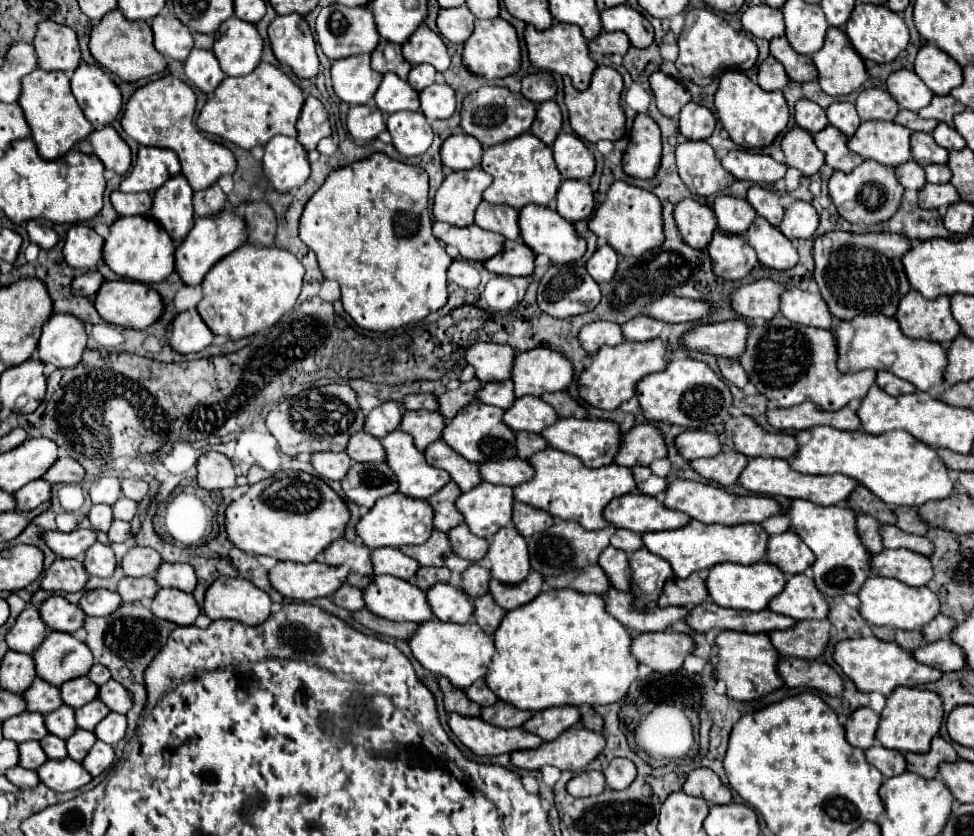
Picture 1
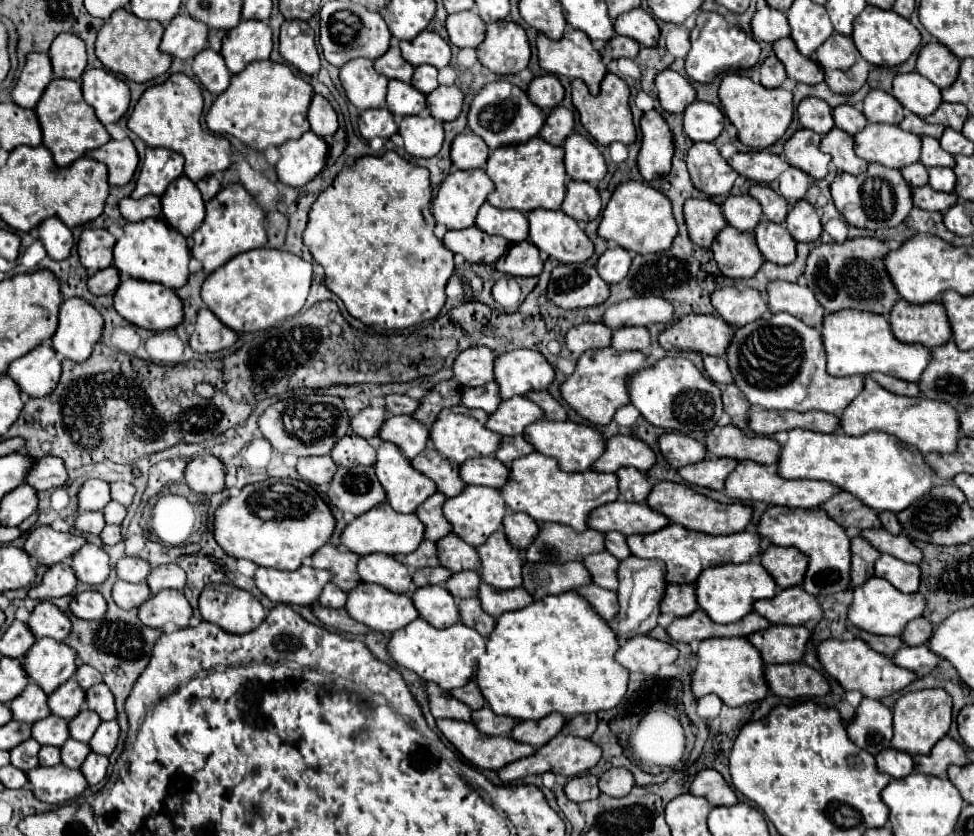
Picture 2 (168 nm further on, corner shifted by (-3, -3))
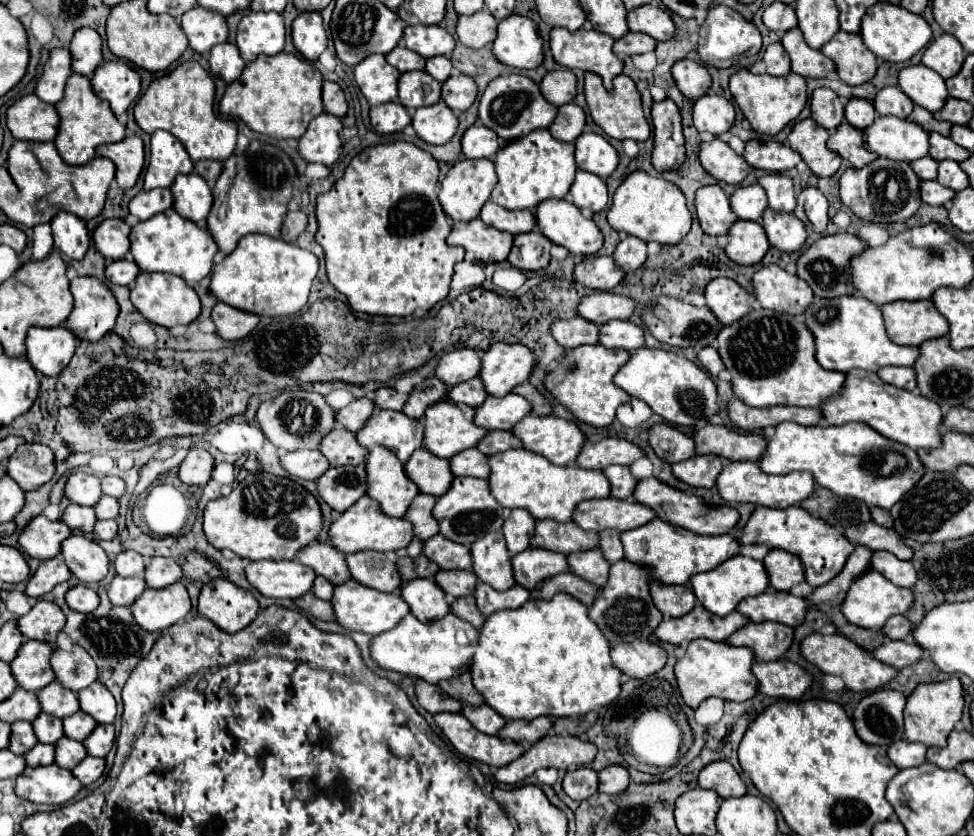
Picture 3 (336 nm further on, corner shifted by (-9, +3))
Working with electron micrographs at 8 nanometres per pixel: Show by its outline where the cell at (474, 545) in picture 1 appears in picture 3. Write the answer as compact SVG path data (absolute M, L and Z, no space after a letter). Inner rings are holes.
M434 535L428 541L424 541L422 553L430 561L436 561L436 565L440 565L440 569L446 569L446 571L448 569L470 569L472 567L470 549L460 545L460 543L452 543L442 535Z

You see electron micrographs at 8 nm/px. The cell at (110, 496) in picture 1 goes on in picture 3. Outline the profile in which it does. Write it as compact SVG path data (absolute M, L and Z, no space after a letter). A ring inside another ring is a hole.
M72 473L66 481L64 495L70 499L70 503L94 507L96 501L102 497L100 479L88 473Z

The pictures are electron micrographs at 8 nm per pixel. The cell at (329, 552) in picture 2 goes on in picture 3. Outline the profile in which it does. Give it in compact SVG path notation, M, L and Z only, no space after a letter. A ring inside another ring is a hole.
M316 543L300 549L296 561L308 565L310 569L314 569L318 575L326 577L334 585L340 585L350 579L344 555L328 543Z

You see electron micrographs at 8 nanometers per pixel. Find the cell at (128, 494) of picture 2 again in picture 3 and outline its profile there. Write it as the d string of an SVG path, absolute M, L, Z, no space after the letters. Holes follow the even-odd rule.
M102 477L102 493L110 497L122 497L124 481L120 477Z

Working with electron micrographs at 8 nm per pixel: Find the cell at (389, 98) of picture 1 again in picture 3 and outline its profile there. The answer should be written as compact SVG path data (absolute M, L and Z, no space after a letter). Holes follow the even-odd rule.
M406 71L398 81L398 99L408 111L434 105L440 101L440 83L424 71Z

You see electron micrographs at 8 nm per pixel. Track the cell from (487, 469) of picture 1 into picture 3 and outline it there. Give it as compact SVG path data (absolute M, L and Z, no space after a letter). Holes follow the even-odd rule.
M464 449L456 453L456 457L450 457L450 471L454 477L470 475L470 477L486 479L490 473L488 457L478 449Z

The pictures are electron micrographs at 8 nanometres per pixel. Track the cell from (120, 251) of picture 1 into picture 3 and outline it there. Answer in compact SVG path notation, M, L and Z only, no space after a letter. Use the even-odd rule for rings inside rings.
M168 209L168 213L140 221L136 227L132 227L130 241L130 253L142 271L172 273L182 277L192 287L212 271L212 259L218 253L218 245L210 231L194 221L186 221L176 213L176 209Z

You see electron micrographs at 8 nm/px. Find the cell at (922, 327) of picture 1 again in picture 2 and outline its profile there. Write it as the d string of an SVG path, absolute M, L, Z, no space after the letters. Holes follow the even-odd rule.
M900 299L890 311L890 325L898 341L940 347L952 337L946 309L940 301L926 305L910 305Z

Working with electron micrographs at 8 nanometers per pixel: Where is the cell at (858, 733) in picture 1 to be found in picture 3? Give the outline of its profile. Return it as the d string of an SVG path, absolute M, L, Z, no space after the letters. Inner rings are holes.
M894 689L868 693L854 709L852 721L856 733L864 743L890 745L904 737L904 711L906 697Z

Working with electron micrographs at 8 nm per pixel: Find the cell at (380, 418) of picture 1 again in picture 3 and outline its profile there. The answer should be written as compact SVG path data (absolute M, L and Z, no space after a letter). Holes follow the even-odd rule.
M362 397L362 399L352 401L348 407L336 411L336 423L340 423L344 429L356 433L364 425L364 421L368 421L372 411L374 411L374 403L366 397Z

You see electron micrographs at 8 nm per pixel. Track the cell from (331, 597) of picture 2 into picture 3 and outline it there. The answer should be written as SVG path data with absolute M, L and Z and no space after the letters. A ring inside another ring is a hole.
M316 577L314 585L312 585L312 593L318 597L318 599L324 599L324 601L330 601L332 599L332 593L334 593L334 585L324 579L324 577Z

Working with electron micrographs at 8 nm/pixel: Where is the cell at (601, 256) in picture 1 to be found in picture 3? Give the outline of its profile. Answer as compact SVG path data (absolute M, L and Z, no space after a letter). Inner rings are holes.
M628 235L626 239L620 241L620 245L614 251L614 259L618 263L618 267L622 271L636 271L640 265L644 265L644 261L648 259L648 251L646 251L646 241L642 241L640 237L632 237Z

